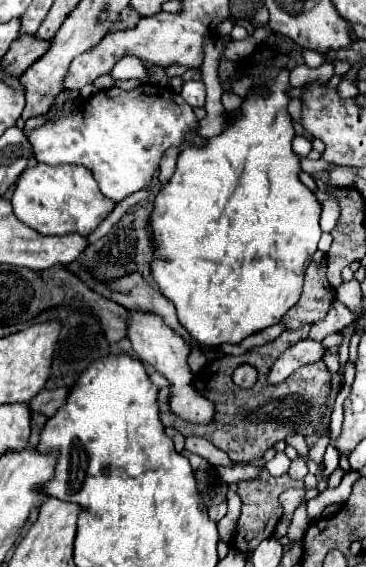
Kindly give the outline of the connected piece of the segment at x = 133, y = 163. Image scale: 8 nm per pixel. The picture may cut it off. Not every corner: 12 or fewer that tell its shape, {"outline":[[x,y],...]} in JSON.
{"outline":[[166,87],[100,90],[28,134],[44,164],[82,164],[106,198],[150,184],[196,130]]}

